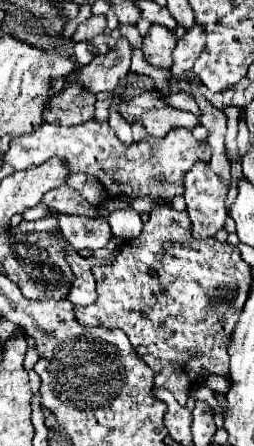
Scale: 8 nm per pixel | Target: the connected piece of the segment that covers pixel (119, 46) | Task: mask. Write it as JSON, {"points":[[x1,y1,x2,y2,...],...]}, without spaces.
{"points":[[120,37,116,41,116,47,110,49,106,55,94,57,88,65,84,65,76,75,70,75,66,79,58,79,54,83,54,93,62,91,62,87,68,81,78,81,82,83,90,93,106,91,114,93,118,83,128,75,130,69,130,57,132,57,132,47,126,37]]}

